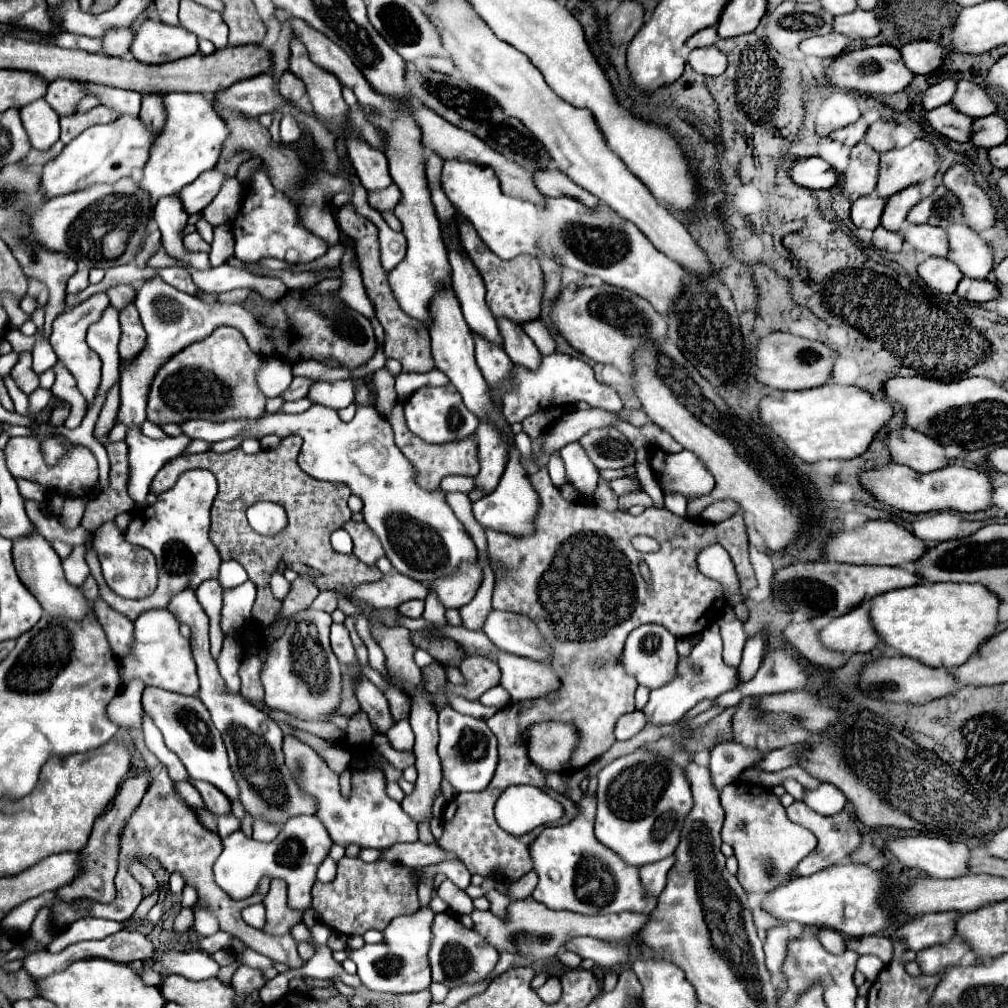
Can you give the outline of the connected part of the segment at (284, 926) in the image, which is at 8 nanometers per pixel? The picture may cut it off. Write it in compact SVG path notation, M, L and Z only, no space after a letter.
M274 879L270 885L268 895L264 897L266 907L266 925L264 933L270 935L286 935L298 923L302 923L302 911L290 909L288 895L286 895L286 881Z

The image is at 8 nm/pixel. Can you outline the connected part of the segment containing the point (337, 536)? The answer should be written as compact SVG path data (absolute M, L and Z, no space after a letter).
M336 529L332 535L330 535L330 541L332 541L332 547L338 551L338 553L352 553L352 539L350 535L344 531L344 529Z

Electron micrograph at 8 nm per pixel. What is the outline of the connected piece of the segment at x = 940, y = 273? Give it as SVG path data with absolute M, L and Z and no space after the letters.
M930 257L926 259L922 265L918 265L918 277L934 291L938 293L954 293L962 273L958 271L958 267L950 261L950 259L942 259L942 257Z

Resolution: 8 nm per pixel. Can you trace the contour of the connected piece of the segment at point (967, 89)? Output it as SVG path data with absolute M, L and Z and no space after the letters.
M970 81L956 83L956 93L950 99L950 105L974 119L996 113L996 103L990 99L990 95L980 85Z

